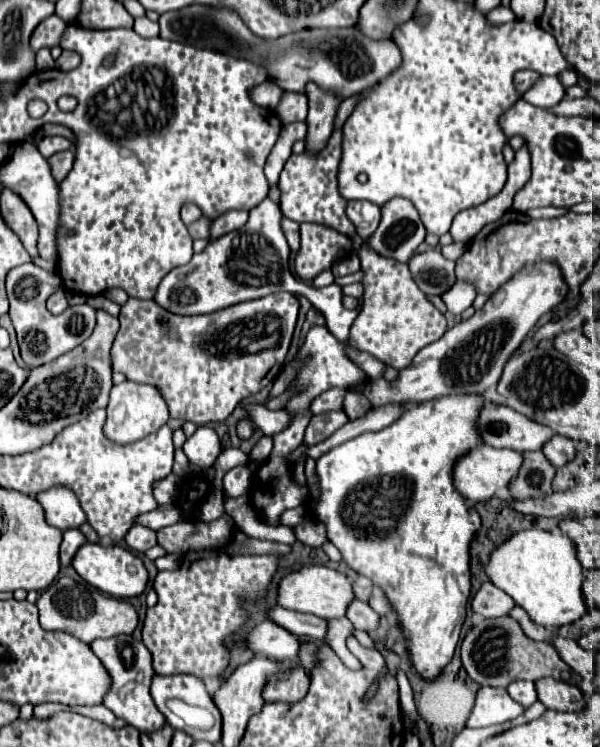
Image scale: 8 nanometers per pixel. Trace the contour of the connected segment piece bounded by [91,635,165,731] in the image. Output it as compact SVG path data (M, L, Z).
M131 635L97 639L95 643L91 643L91 649L99 657L105 671L111 677L111 687L109 687L109 693L105 693L103 697L103 705L111 709L119 719L125 719L129 725L137 727L139 731L157 731L159 727L163 727L165 717L155 707L151 693L149 693L151 677L155 673L151 665L149 649L141 641L135 641Z

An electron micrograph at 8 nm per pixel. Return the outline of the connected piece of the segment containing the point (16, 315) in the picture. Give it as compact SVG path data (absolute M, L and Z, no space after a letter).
M25 263L21 267L11 269L5 282L9 305L11 305L8 314L17 331L21 357L23 357L27 369L45 365L45 363L57 359L59 355L75 349L93 333L93 327L95 327L95 309L87 303L71 305L61 315L51 315L45 309L45 301L41 301L43 295L39 295L41 293L39 279L43 279L43 269L37 267L35 263Z

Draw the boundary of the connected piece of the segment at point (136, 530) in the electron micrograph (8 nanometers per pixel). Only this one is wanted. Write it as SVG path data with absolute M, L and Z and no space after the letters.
M135 523L125 535L125 543L129 545L129 549L145 553L147 549L157 545L157 533L153 529L149 529L149 527L143 527L143 525Z

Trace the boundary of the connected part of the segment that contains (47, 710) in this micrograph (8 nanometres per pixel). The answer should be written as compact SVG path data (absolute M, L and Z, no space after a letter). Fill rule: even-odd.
M41 703L41 705L35 707L33 713L35 713L35 717L43 717L43 719L47 719L47 717L59 713L59 711L69 711L69 709L71 709L71 707L61 705L61 703Z

